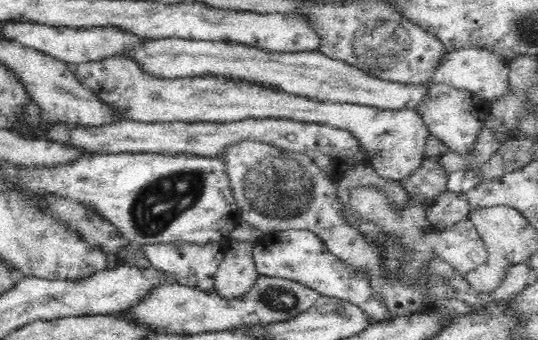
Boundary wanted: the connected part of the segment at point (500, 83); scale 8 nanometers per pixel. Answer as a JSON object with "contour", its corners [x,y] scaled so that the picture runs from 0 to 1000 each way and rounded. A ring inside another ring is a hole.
{"contour":[[[879,138],[861,150],[835,150],[825,165],[825,194],[812,206],[805,224],[805,244],[822,244],[848,253],[881,271],[905,309],[935,279],[952,274],[950,238],[946,238],[948,197],[928,168],[920,168],[913,150],[887,147]]]}

